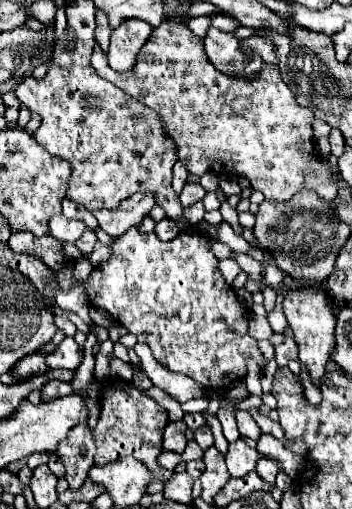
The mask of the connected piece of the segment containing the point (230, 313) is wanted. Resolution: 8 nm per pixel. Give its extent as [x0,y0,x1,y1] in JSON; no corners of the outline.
[83,227,263,394]

